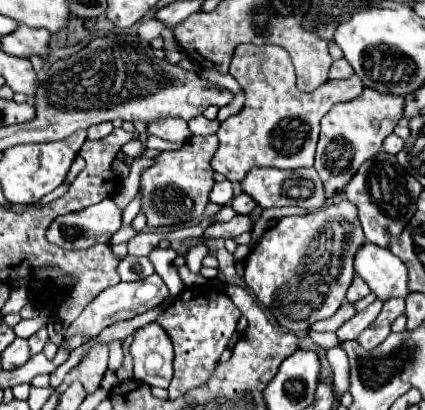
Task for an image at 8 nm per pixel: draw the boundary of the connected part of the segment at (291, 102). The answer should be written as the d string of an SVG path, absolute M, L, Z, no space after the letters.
M240 44L232 56L230 74L242 86L246 102L238 114L230 116L228 120L224 120L220 124L220 130L216 132L216 136L220 138L220 148L216 150L216 154L212 158L212 168L216 172L224 174L230 182L242 182L246 178L246 174L258 166L272 166L272 168L284 168L284 170L296 170L302 166L312 166L314 164L314 150L316 150L316 142L318 142L318 132L320 132L320 118L336 102L352 100L364 88L362 80L358 76L352 76L348 80L328 80L318 90L314 90L310 94L300 92L296 88L292 60L282 46Z

